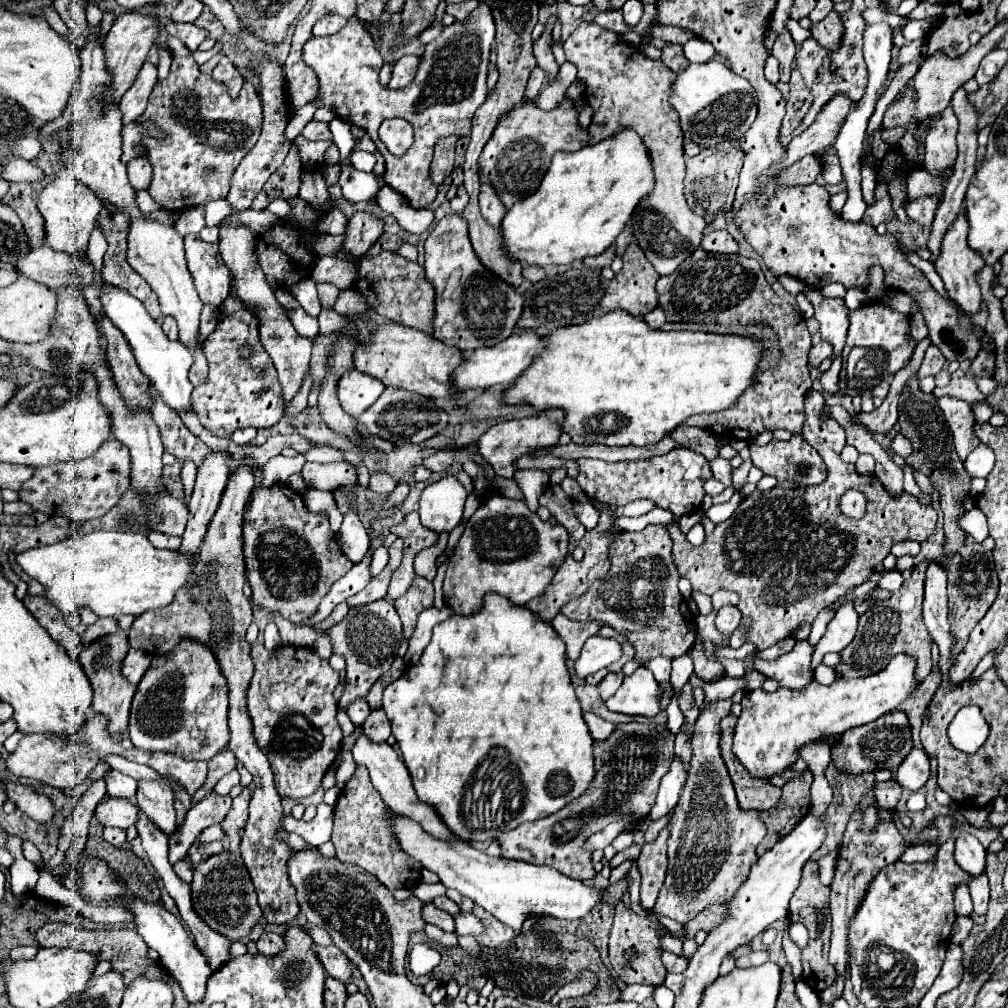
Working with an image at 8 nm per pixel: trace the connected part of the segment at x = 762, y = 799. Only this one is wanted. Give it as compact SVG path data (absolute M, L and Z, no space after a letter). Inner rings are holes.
M726 716L720 722L722 728L722 758L730 770L730 778L734 782L736 788L736 796L738 796L738 804L742 810L770 810L778 798L782 796L782 790L772 786L768 778L752 778L748 774L748 770L744 770L744 766L736 760L736 756L732 754L732 730L736 726L736 716Z

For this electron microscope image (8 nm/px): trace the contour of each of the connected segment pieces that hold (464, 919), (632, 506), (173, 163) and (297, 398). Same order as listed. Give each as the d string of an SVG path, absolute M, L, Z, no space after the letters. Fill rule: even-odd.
M460 912L458 916L454 916L454 924L456 924L456 932L462 936L478 936L484 932L482 922L472 914Z
M640 499L630 502L624 506L615 508L615 517L638 517L651 511L655 507L650 500Z
M176 56L168 78L158 80L152 88L148 108L142 116L154 120L156 126L166 132L166 138L160 142L160 152L152 152L152 146L148 152L148 160L154 168L148 192L162 208L184 212L192 206L228 196L236 166L260 136L262 106L252 82L244 82L234 100L222 82L200 72L192 56Z
M308 372L304 378L303 384L299 392L294 396L294 398L286 403L285 411L287 413L288 419L297 415L301 411L307 408L308 406L308 396L312 388L312 378Z

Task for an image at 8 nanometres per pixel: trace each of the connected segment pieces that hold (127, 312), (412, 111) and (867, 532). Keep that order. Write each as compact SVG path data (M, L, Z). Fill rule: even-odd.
M100 284L100 302L106 310L106 316L112 320L112 324L126 336L130 342L140 370L154 382L156 390L164 398L164 402L174 408L176 412L180 410L190 410L190 394L192 394L192 384L188 380L188 370L192 366L192 354L188 354L188 348L182 342L172 342L166 338L162 332L162 326L150 318L150 314L144 310L142 302L132 298L126 290Z
M478 2L478 8L470 16L444 26L438 38L424 46L416 78L410 86L398 90L382 88L378 82L382 58L376 52L364 22L354 16L338 34L310 38L304 44L302 58L320 80L320 92L314 104L318 108L330 106L342 120L364 128L370 140L376 144L378 152L384 156L386 184L404 196L410 208L422 210L428 208L436 198L438 186L428 174L436 140L450 134L468 136L472 130L472 118L484 104L488 94L486 78L494 34L496 26L492 22L492 14L488 14L488 6ZM388 118L404 118L414 128L414 144L402 158L394 158L378 140L378 128Z
M810 390L804 418L804 430L802 438L818 450L818 454L826 460L828 466L828 478L822 484L806 486L806 488L782 488L776 486L772 490L754 490L750 496L746 496L736 512L716 524L714 532L706 536L706 540L700 546L692 546L686 536L680 532L676 522L668 522L666 528L670 532L670 538L674 542L672 546L672 560L676 562L676 568L680 570L682 578L688 578L694 590L700 590L708 596L712 596L716 590L732 590L738 594L738 610L742 612L742 620L750 618L752 624L748 628L738 626L734 630L734 636L730 640L732 648L740 648L744 642L752 642L758 648L770 648L776 642L790 636L792 630L796 630L802 624L812 624L816 614L836 602L836 598L844 596L844 590L850 586L858 586L866 582L876 570L876 564L882 564L882 560L890 554L890 548L896 542L914 540L924 542L936 526L936 510L932 506L924 508L918 504L918 500L910 494L902 494L900 498L892 498L884 486L880 486L876 476L860 476L854 470L854 464L846 464L840 460L840 452L846 444L844 430L836 420L820 420L820 412L824 406L822 392ZM844 490L860 490L866 496L866 514L862 518L848 518L840 510L840 494Z

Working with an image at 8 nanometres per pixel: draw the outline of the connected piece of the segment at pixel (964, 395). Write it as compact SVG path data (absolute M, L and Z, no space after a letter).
M964 376L964 378L952 378L948 386L944 386L944 388L934 388L934 390L932 390L932 396L936 396L936 398L940 398L940 396L944 396L944 394L956 396L956 398L968 402L968 404L988 404L986 396L978 390L976 382L970 380L970 378L966 378L966 376Z

